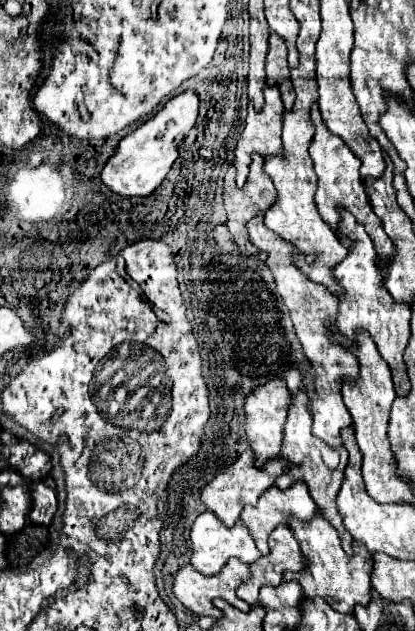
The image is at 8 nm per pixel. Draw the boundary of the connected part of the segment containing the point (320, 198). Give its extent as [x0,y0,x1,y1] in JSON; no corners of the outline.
[310,104,378,230]

